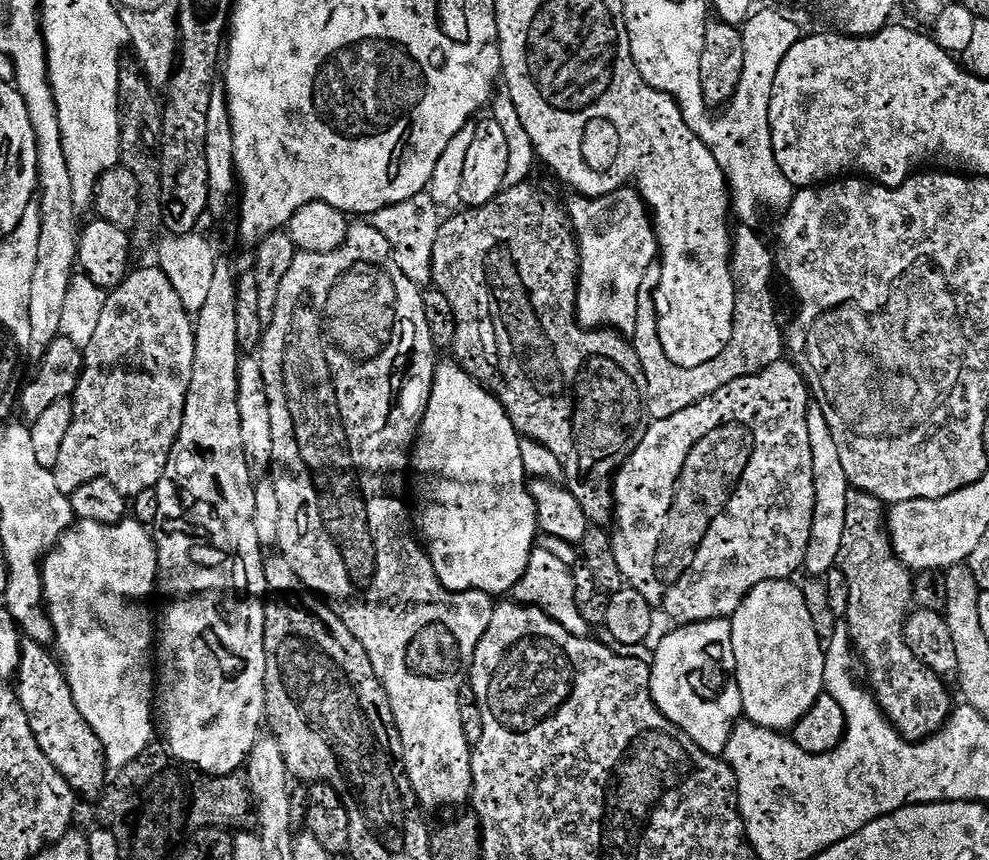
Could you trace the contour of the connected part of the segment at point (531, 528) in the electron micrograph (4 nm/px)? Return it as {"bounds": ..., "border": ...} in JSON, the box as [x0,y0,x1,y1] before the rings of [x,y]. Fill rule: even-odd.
{"bounds":[410,359,538,594],"border":[[[441,359],[437,363],[430,402],[426,406],[424,420],[420,423],[420,433],[416,435],[416,443],[410,453],[410,468],[414,473],[414,492],[416,488],[417,494],[420,495],[419,535],[426,545],[426,551],[442,586],[446,586],[452,592],[487,592],[489,594],[504,592],[504,594],[508,594],[511,593],[515,584],[524,577],[524,572],[528,569],[528,563],[538,544],[536,541],[536,532],[538,536],[538,500],[537,497],[534,498],[528,493],[527,482],[529,483],[529,481],[526,479],[524,470],[522,450],[520,449],[521,439],[521,434],[516,431],[514,422],[508,416],[508,411],[504,408],[497,393],[489,391],[455,359]]]}

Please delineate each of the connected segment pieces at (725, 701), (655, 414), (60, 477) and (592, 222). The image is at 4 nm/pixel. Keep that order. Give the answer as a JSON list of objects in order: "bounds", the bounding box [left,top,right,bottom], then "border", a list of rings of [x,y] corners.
[{"bounds":[650,619,744,757],"border":[[[731,619],[698,620],[694,624],[673,627],[669,636],[663,638],[662,644],[651,653],[650,665],[650,690],[660,713],[682,729],[699,748],[711,756],[723,757],[732,731],[744,716],[744,698],[736,676]]]},{"bounds":[645,226,786,421],"border":[[[740,226],[735,229],[734,239],[732,241],[732,277],[736,283],[736,305],[734,306],[734,330],[732,331],[732,337],[730,342],[726,346],[726,350],[722,350],[722,354],[718,354],[718,358],[714,358],[710,362],[706,362],[702,366],[694,366],[693,368],[683,368],[682,366],[676,365],[675,368],[664,368],[664,376],[656,376],[656,372],[652,372],[652,368],[648,368],[645,372],[646,378],[652,376],[652,380],[648,383],[648,391],[646,393],[648,397],[648,415],[653,421],[665,420],[670,418],[674,414],[678,414],[682,410],[686,410],[690,406],[694,406],[698,402],[702,402],[706,398],[710,398],[718,390],[722,390],[726,386],[730,386],[730,382],[738,382],[738,378],[746,378],[747,376],[753,376],[758,374],[762,370],[766,370],[772,364],[781,363],[782,357],[780,356],[783,352],[786,352],[786,332],[782,327],[782,322],[780,326],[780,320],[776,317],[776,296],[772,293],[772,275],[775,274],[776,270],[778,272],[778,264],[772,261],[772,252],[768,249],[768,244],[755,232],[755,227],[752,226]]]},{"bounds":[52,266,196,498],"border":[[[159,266],[153,268],[140,268],[129,271],[128,277],[107,293],[104,313],[98,321],[98,328],[94,331],[94,336],[90,338],[84,353],[84,373],[80,375],[80,381],[74,393],[75,416],[72,420],[65,440],[61,442],[60,453],[56,468],[52,469],[52,477],[58,482],[58,490],[62,494],[71,497],[80,486],[86,486],[86,482],[95,480],[109,480],[118,486],[122,495],[135,498],[139,492],[155,489],[164,476],[167,462],[171,458],[172,448],[176,444],[178,434],[182,430],[182,418],[184,417],[184,407],[188,397],[188,387],[192,381],[192,371],[194,370],[194,354],[196,353],[196,329],[193,317],[184,309],[182,298],[178,296],[178,290],[174,288],[170,278],[164,273],[164,269]]]},{"bounds":[567,190,658,338],"border":[[[636,190],[612,192],[609,196],[575,197],[567,201],[569,218],[575,228],[580,246],[580,279],[577,294],[576,319],[585,328],[615,329],[625,338],[637,335],[636,323],[640,320],[640,291],[644,288],[644,279],[648,276],[648,267],[658,260],[658,232],[654,227],[650,209],[644,203],[643,196]]]}]

